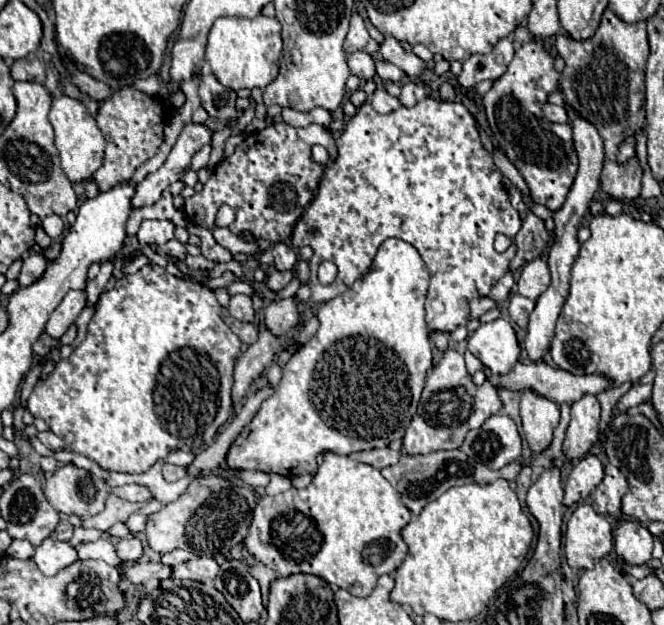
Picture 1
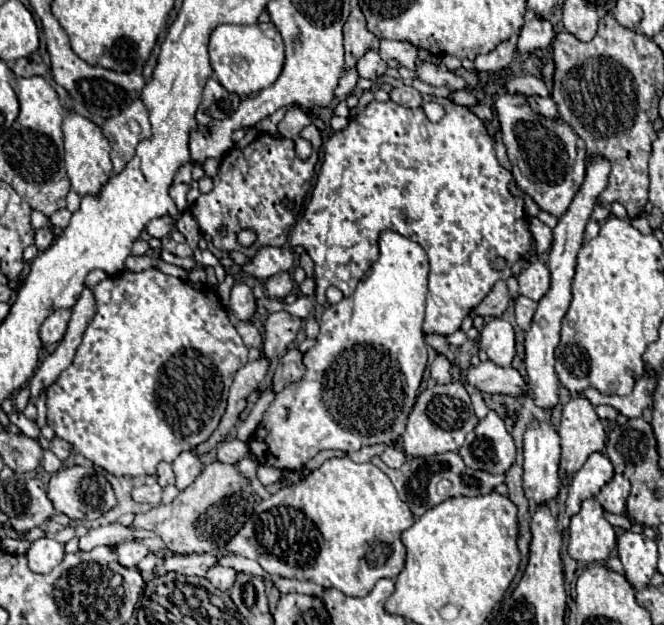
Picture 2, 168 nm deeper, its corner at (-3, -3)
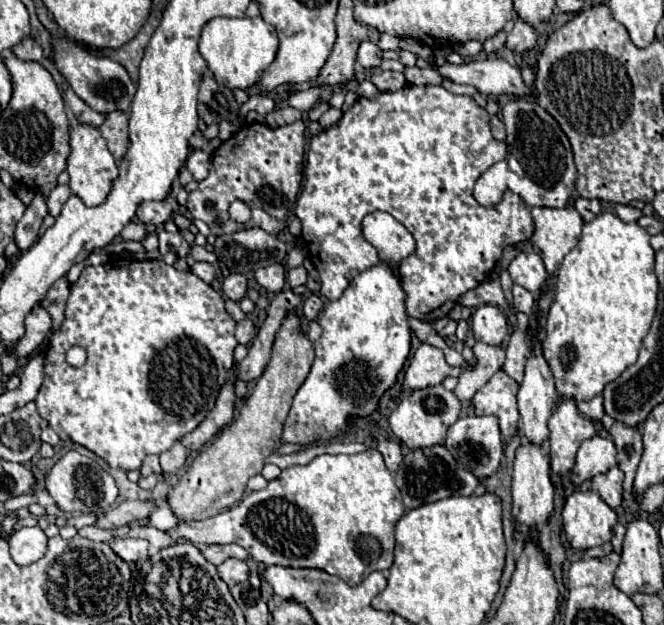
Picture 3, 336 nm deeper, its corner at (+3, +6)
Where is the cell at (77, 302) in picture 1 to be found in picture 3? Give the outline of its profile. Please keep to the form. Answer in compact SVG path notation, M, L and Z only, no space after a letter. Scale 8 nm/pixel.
M42 305L36 307L26 317L26 335L18 343L16 355L18 357L26 357L26 355L32 355L36 349L40 349L40 345L44 343L44 339L50 333L50 329L52 329L52 319L50 319L48 311Z

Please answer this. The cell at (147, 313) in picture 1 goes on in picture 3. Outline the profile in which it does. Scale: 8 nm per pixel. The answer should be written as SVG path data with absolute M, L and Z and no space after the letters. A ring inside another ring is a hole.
M118 257L118 259L110 259L108 263L98 265L98 267L86 267L82 271L80 279L74 285L70 285L70 297L66 303L66 319L64 319L62 327L50 335L50 345L46 351L46 369L44 369L46 377L38 391L38 397L36 397L38 413L42 419L48 421L48 425L60 437L64 437L64 433L66 433L74 443L78 443L78 445L90 449L92 453L96 453L98 457L102 457L110 467L120 467L124 471L140 469L146 455L150 455L150 453L160 455L160 453L168 451L186 433L194 431L206 419L208 411L212 411L218 391L226 383L228 373L234 367L234 347L238 345L238 341L234 337L234 325L236 325L236 321L226 313L222 295L216 293L208 283L204 283L192 271L176 271L172 265L166 265L160 259L138 261L134 257ZM74 345L80 345L88 353L88 359L82 367L72 367L64 359L66 351Z

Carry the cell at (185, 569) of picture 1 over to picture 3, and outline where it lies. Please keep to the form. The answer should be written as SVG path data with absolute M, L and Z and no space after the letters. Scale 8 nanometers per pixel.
M226 559L216 569L218 569L220 579L224 579L224 583L228 587L234 587L236 583L242 583L242 581L248 579L248 567L240 559Z

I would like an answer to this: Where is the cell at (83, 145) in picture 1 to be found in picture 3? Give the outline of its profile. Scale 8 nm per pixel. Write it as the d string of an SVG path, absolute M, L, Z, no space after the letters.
M74 123L70 127L70 155L68 155L68 175L70 175L70 189L72 193L76 193L84 205L94 207L104 203L112 181L118 175L118 167L116 161L112 157L112 153L106 147L104 137L100 135L100 131L92 125L86 123Z

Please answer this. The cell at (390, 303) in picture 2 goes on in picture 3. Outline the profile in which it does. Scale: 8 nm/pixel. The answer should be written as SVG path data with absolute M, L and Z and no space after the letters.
M374 211L362 221L364 237L376 247L380 263L356 275L340 299L330 301L318 315L322 335L314 341L316 359L298 389L284 423L282 441L308 445L350 435L350 417L368 417L378 411L380 397L394 387L410 355L410 325L406 291L396 267L416 251L414 237L392 215Z

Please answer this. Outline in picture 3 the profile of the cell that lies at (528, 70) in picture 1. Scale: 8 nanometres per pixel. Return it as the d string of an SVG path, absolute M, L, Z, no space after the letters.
M510 99L502 103L500 113L502 123L506 125L508 167L492 167L476 181L474 197L478 203L484 207L496 205L508 187L518 193L528 207L566 207L568 199L576 191L576 165L570 141L556 119L538 103L530 103L526 99Z

